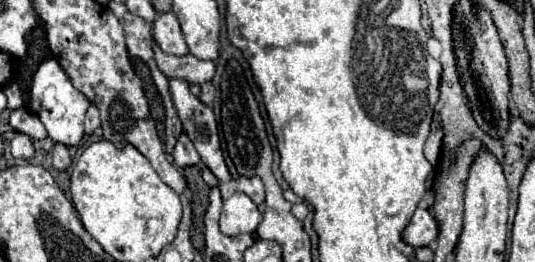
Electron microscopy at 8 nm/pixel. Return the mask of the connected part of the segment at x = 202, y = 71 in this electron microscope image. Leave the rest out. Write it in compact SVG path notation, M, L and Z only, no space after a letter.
M154 43L154 55L156 55L156 63L158 69L168 77L168 79L182 79L186 83L206 83L212 81L214 73L216 73L216 65L214 61L202 61L194 55L166 55L160 51L160 47Z

